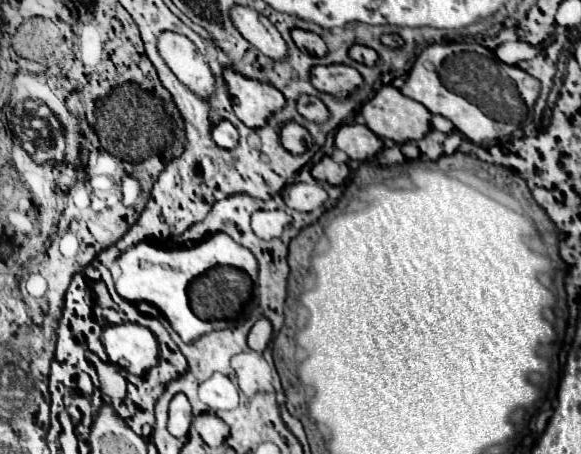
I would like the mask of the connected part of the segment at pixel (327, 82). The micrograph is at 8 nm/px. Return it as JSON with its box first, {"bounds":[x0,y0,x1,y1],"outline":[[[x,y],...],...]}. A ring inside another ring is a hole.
{"bounds":[311,64,363,98],"outline":[[[343,64],[333,66],[317,66],[311,70],[311,82],[319,92],[331,94],[335,98],[345,98],[349,92],[359,88],[363,84],[361,74]]]}

